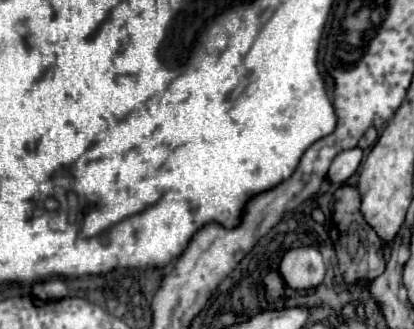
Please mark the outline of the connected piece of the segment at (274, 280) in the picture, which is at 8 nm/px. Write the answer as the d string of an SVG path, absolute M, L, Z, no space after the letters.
M270 271L266 277L264 277L264 283L266 283L266 295L270 301L276 301L276 297L280 297L282 293L282 287L284 287L284 281L278 273Z

